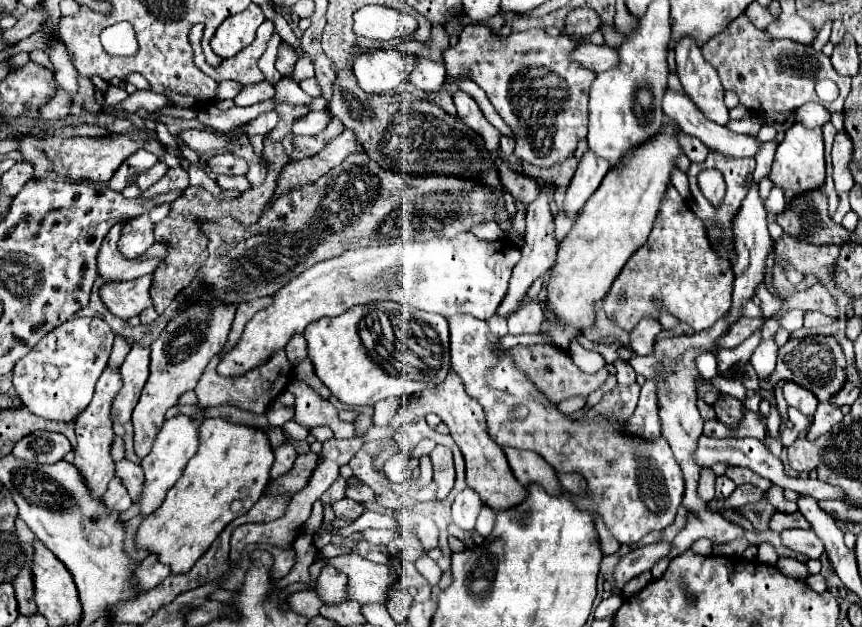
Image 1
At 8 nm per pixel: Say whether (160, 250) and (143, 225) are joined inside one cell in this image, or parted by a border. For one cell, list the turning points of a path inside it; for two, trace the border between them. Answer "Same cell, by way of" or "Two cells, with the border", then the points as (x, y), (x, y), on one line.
Two cells, with the border (127, 223), (123, 226), (123, 230), (121, 230), (118, 242), (119, 252), (125, 258), (136, 259), (156, 243)

